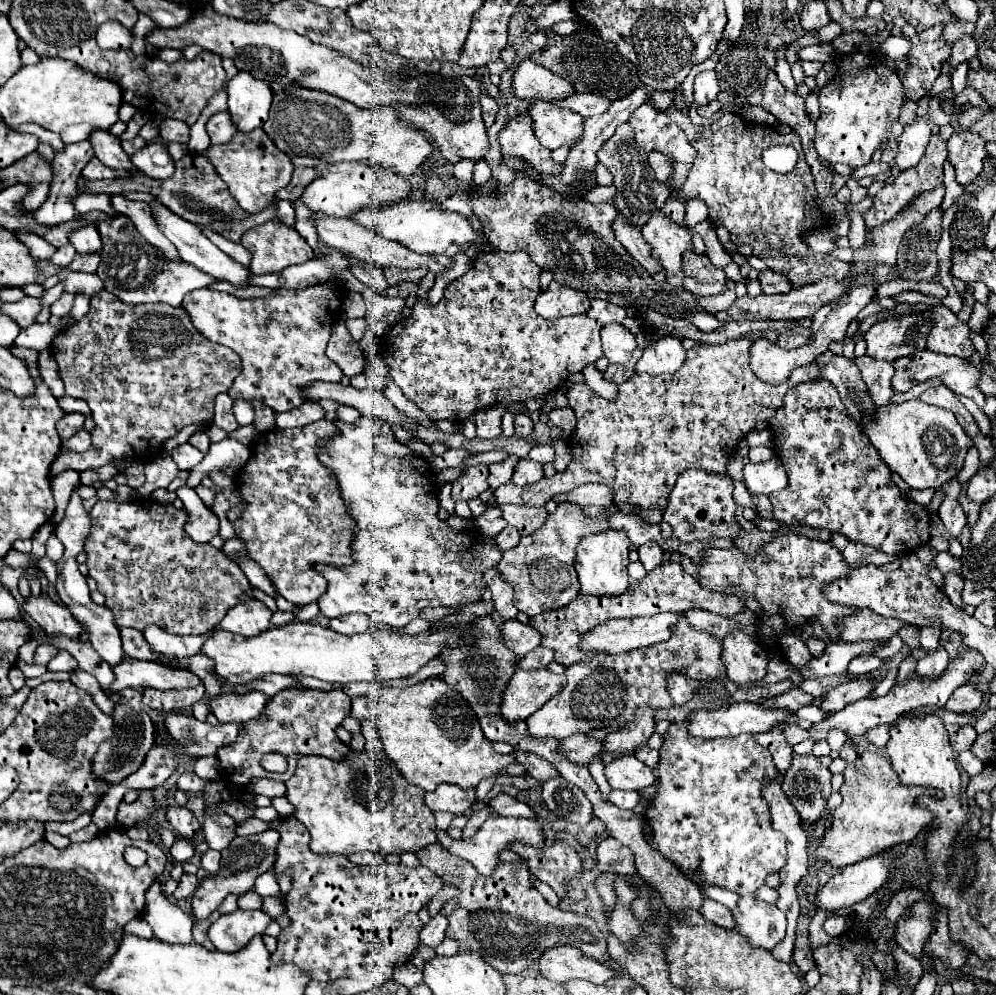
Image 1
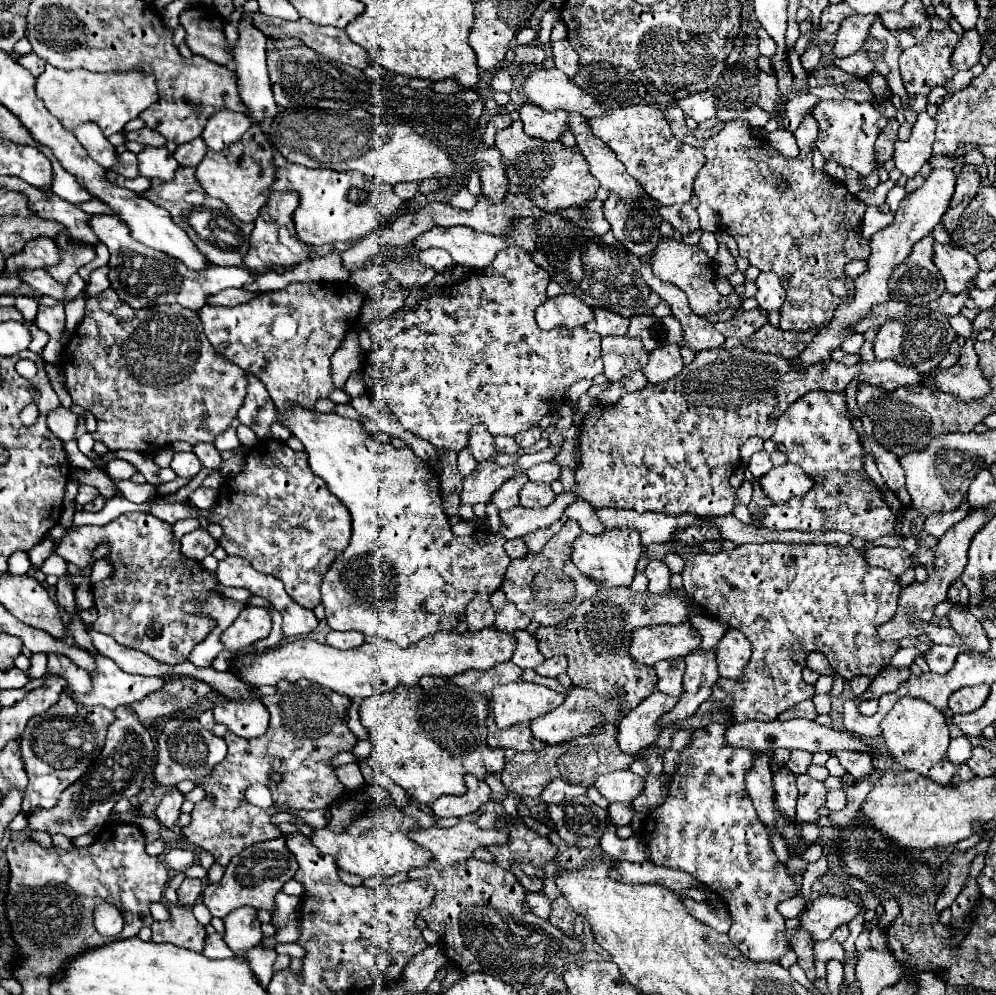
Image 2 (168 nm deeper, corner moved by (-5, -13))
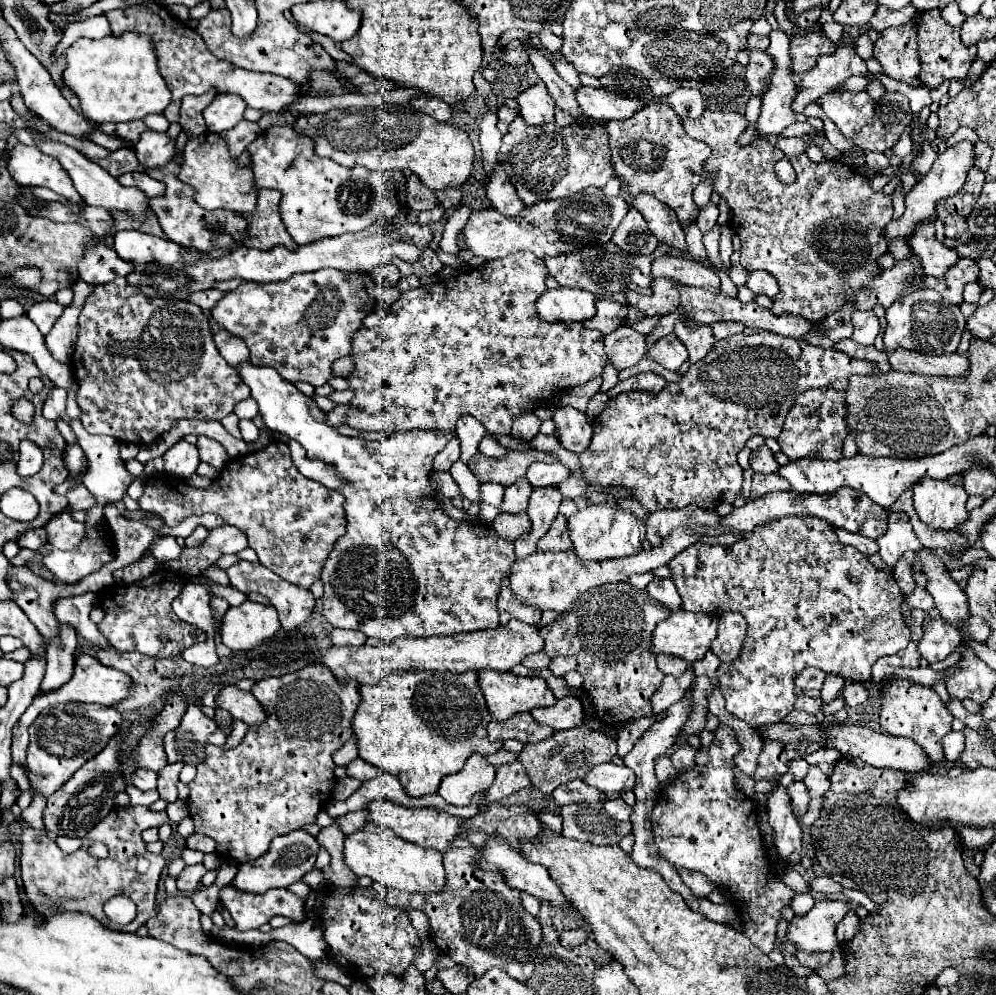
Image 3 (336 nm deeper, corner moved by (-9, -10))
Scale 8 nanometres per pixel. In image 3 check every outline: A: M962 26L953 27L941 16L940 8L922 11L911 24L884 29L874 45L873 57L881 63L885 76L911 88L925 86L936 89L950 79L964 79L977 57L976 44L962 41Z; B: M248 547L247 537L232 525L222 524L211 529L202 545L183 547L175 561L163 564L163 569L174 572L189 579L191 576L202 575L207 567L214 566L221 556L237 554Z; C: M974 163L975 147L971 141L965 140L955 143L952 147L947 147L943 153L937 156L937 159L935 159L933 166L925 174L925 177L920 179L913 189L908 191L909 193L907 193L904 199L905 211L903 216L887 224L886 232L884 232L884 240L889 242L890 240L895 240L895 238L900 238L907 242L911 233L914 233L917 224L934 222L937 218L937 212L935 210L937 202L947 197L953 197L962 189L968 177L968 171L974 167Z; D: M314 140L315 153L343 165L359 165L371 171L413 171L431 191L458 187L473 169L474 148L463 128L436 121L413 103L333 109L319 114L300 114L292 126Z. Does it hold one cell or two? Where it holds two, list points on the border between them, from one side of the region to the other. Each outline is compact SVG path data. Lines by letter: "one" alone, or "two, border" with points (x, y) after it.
A: two, border (919, 13), (915, 35), (919, 63), (918, 77), (923, 85)
B: one
C: one
D: one

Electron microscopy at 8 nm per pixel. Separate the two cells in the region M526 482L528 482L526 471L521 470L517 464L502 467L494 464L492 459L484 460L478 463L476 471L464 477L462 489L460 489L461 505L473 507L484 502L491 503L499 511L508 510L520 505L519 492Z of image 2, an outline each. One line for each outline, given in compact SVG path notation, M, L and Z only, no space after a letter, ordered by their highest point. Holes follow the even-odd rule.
M492 459L479 462L476 471L464 477L460 489L461 505L473 507L480 502L490 503L492 494L521 471L517 464L502 467L494 464Z
M521 471L520 474L505 481L505 483L492 494L491 505L495 506L499 511L508 510L508 508L520 505L519 492L526 482L528 482L526 471Z

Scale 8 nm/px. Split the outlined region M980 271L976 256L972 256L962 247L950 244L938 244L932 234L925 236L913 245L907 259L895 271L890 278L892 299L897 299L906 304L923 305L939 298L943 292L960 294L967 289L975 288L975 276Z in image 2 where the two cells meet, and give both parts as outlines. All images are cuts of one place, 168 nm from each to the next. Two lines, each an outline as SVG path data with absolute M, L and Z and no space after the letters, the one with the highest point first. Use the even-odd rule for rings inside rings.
M929 233L913 245L907 259L895 268L890 278L892 299L911 306L923 305L946 291L945 279L933 260L935 243Z
M935 243L933 260L945 279L946 292L957 295L969 288L975 288L973 280L980 271L976 256L952 243Z

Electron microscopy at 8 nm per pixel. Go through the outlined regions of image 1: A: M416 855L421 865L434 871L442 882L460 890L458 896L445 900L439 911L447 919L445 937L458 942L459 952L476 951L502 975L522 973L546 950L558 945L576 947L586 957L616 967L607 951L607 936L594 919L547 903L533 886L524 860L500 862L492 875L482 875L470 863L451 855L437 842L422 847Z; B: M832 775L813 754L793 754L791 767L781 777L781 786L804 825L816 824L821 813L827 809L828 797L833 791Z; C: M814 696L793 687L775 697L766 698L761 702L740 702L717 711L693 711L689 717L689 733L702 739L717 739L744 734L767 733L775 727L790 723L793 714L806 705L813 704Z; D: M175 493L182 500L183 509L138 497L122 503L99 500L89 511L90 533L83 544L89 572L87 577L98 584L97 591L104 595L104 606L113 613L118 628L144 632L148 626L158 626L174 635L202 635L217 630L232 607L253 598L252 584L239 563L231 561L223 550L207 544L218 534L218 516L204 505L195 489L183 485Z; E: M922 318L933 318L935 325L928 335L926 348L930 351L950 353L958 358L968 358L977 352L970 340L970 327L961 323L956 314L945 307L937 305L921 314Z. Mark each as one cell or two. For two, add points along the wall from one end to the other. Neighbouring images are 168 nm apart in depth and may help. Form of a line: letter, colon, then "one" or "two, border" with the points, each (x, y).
A: one
B: one
C: two, border (760, 702), (767, 707), (783, 708), (793, 713)
D: two, border (184, 509), (188, 517), (184, 523), (185, 532), (195, 542), (206, 544)
E: one

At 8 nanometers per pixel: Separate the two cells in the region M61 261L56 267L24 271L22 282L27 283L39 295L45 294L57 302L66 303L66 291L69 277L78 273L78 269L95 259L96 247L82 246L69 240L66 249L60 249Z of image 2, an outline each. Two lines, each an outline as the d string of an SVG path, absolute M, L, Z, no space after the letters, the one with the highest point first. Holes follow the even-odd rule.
M69 240L66 249L60 249L61 261L56 267L49 267L46 272L61 283L68 283L72 274L78 273L78 269L95 259L96 247L82 246Z
M46 269L36 271L24 271L21 274L22 282L27 283L39 295L45 294L55 298L57 302L66 303L66 291L68 283L61 283L55 280Z

